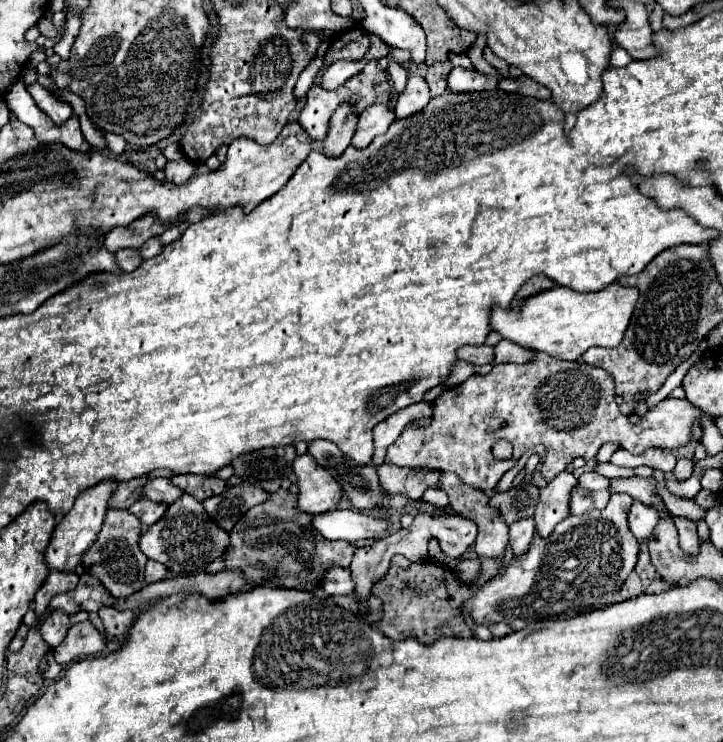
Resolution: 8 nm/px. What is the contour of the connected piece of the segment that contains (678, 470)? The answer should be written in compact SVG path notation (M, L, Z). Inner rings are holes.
M683 458L677 461L673 473L677 480L686 480L693 474L693 470L693 462L691 460Z

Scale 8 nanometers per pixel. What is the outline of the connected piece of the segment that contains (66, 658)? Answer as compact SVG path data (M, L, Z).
M86 620L70 626L64 642L54 648L54 658L58 664L70 664L82 656L92 656L104 650L102 634Z

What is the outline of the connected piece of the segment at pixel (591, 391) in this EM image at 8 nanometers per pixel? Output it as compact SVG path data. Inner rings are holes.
M536 352L536 358L532 362L496 364L490 374L486 376L474 374L464 384L448 388L444 394L440 394L434 400L432 424L428 428L406 426L404 432L398 436L398 440L388 448L386 462L396 466L408 466L408 468L456 472L464 484L480 490L492 490L502 478L502 474L508 472L512 466L516 466L516 460L538 444L546 446L546 480L550 480L556 478L556 474L560 474L578 456L592 460L602 448L602 444L606 442L620 442L620 446L632 454L642 454L648 448L676 450L680 446L686 446L688 442L694 440L692 428L696 424L702 428L704 416L706 414L700 412L696 406L692 406L688 400L666 398L654 410L648 410L648 414L644 414L638 424L630 424L630 416L624 416L614 400L612 376L606 370L590 366L582 360L564 362L544 352ZM498 440L512 442L514 456L510 460L498 462L492 456L490 452L492 444Z

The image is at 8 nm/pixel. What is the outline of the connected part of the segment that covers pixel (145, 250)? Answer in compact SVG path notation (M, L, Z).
M152 238L152 240L148 240L148 242L140 248L140 254L142 254L144 258L154 258L154 256L158 256L162 250L164 250L164 244L162 244L158 238Z

